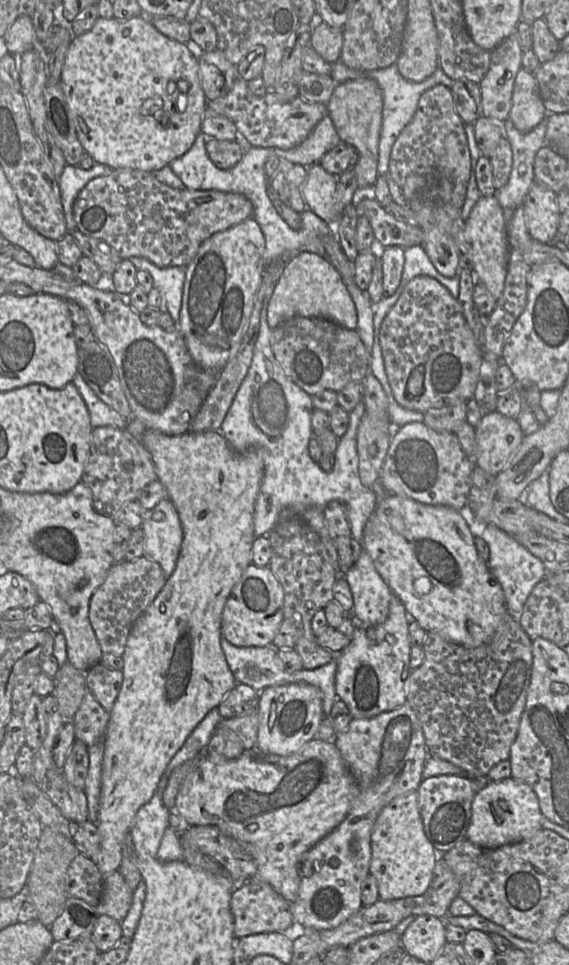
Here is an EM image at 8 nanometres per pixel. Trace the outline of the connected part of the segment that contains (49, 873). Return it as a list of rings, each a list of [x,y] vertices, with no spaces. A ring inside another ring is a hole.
[[[43,827],[36,853],[27,878],[28,900],[38,910],[38,921],[50,928],[63,910],[67,899],[66,875],[73,859],[80,852],[63,834]]]

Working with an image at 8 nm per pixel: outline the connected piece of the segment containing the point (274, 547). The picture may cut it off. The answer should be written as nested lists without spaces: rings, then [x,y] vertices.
[[[301,518],[278,521],[267,535],[271,546],[271,558],[268,564],[284,591],[283,616],[296,630],[294,650],[300,655],[304,669],[316,669],[330,661],[336,655],[322,648],[311,629],[315,613],[324,610],[334,600],[333,585],[337,571],[333,567],[320,537]]]

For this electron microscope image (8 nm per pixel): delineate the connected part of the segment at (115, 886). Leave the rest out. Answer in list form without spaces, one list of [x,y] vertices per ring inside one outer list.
[[[118,870],[110,872],[104,876],[102,895],[95,913],[121,922],[131,906],[133,891]]]

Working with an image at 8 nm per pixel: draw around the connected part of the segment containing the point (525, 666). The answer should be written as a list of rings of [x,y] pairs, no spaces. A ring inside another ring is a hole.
[[[506,612],[493,636],[477,648],[455,644],[435,632],[426,633],[421,647],[425,658],[410,674],[406,702],[421,723],[428,758],[448,761],[461,768],[470,779],[487,776],[492,767],[510,757],[531,680],[532,639],[519,621]]]

